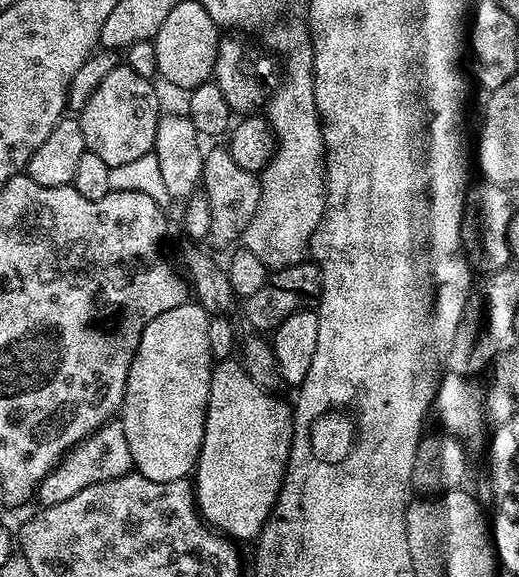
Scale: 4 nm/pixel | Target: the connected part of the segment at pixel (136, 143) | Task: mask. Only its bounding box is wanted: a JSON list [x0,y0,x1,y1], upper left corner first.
[79,65,163,167]

